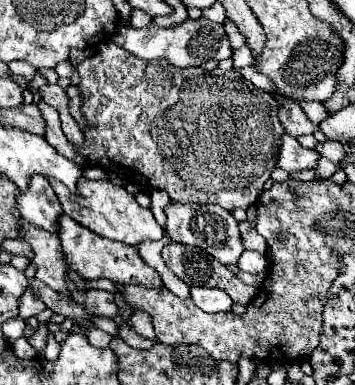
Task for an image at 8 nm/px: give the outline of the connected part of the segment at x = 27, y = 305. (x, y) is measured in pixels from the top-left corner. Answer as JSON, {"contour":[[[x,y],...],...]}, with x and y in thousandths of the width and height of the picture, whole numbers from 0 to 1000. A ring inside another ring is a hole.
{"contour":[[[79,753],[62,764],[62,774],[56,774],[56,826],[62,831],[79,831],[79,826],[90,826],[90,821],[107,821],[118,805],[124,805],[130,795],[124,790],[113,790],[113,779],[107,774],[90,774],[90,764],[79,764]]]}

